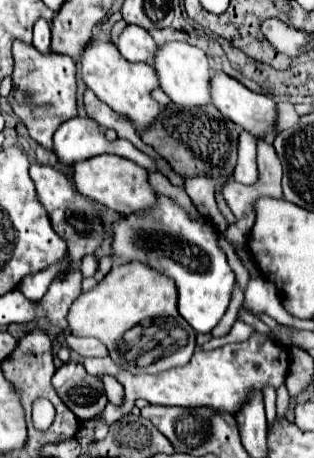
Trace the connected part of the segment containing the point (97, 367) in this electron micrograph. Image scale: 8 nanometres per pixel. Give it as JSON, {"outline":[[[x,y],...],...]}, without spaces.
{"outline":[[[261,333],[251,335],[249,341],[223,345],[211,351],[195,349],[191,361],[183,367],[171,367],[159,375],[133,375],[125,369],[119,369],[119,365],[113,363],[111,357],[103,359],[85,359],[85,369],[91,375],[113,375],[123,387],[125,387],[125,399],[121,405],[109,403],[105,411],[99,415],[99,419],[91,419],[85,423],[87,429],[97,429],[99,423],[111,425],[115,419],[131,413],[133,403],[143,397],[151,405],[179,405],[179,407],[201,407],[207,405],[211,409],[223,409],[229,413],[235,413],[241,405],[241,401],[247,397],[251,389],[261,389],[265,385],[279,387],[287,373],[289,373],[289,353],[271,337],[265,337]]]}

